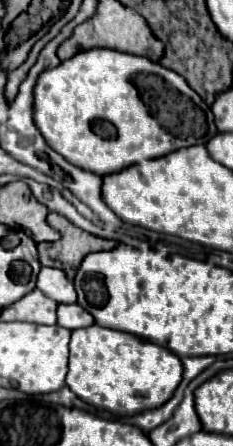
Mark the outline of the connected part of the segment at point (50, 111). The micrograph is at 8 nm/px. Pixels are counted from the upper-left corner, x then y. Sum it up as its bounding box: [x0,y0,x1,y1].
[35,49,217,175]

